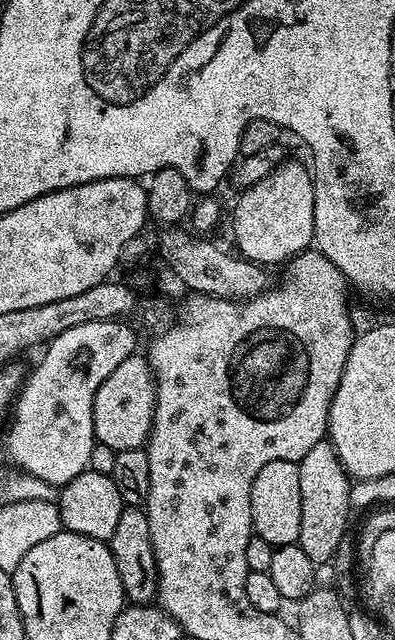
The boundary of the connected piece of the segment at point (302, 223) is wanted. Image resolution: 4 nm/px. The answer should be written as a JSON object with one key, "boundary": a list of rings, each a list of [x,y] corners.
{"boundary":[[[285,160],[258,184],[239,191],[240,199],[232,210],[235,249],[250,262],[285,263],[314,242],[314,184],[307,165]]]}

